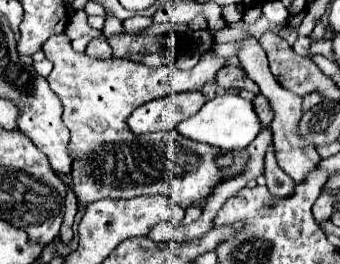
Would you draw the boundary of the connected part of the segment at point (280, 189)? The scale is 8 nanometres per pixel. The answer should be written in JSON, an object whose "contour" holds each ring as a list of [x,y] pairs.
{"contour":[[[269,146],[267,154],[265,154],[265,180],[267,180],[269,192],[275,198],[289,196],[293,192],[293,186],[295,186],[295,182],[291,182],[291,178],[287,178],[287,174],[283,174],[283,170],[279,170],[273,146]]]}

